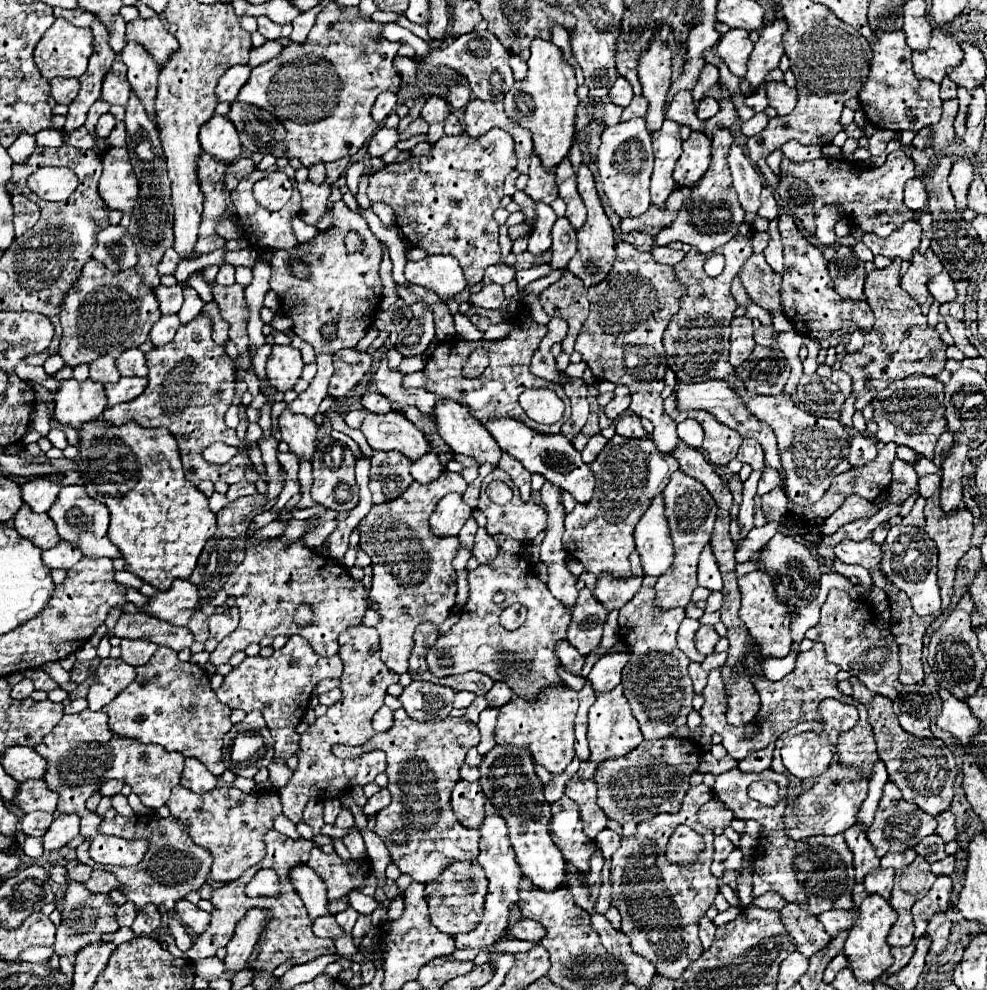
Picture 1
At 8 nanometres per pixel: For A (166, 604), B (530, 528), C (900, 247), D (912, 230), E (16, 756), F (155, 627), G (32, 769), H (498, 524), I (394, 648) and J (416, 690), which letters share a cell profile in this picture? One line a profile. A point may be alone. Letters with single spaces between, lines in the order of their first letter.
A
B H
C D
E G
F
I
J

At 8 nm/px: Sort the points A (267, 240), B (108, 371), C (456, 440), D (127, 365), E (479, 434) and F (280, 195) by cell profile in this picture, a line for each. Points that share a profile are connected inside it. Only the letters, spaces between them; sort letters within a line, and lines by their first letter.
A
B
C E
D
F

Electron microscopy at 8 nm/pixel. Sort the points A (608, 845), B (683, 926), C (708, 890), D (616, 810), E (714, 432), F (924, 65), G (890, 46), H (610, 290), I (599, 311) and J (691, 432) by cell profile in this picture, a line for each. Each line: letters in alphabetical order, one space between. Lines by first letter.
A
B C
D
E
F
G
H I
J

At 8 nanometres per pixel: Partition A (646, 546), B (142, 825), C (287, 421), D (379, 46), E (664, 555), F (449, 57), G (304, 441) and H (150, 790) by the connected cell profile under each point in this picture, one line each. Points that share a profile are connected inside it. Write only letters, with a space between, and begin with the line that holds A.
A E
B
C G
D
F
H

